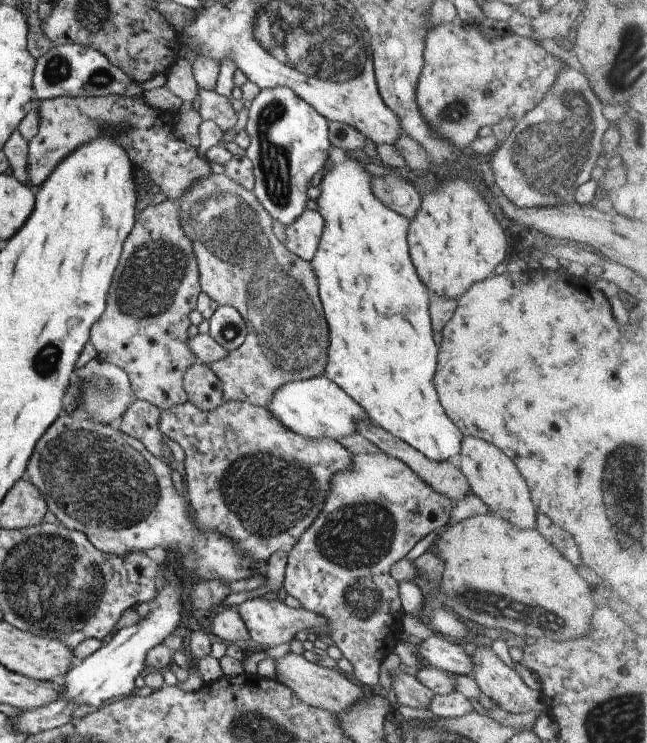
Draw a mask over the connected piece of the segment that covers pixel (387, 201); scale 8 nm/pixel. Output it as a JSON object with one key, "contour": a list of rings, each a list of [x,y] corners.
{"contour":[[[397,176],[384,178],[371,177],[372,193],[391,210],[411,220],[419,210],[420,196],[415,188],[404,179]]]}

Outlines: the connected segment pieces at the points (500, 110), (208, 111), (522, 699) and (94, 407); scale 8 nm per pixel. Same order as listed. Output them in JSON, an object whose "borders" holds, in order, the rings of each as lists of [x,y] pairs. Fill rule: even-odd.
{"borders":[[[[457,20],[439,23],[429,30],[424,38],[422,59],[423,68],[416,84],[416,103],[420,113],[434,135],[447,139],[448,143],[461,150],[477,137],[481,126],[492,127],[501,119],[520,119],[537,106],[564,68],[561,59],[547,53],[530,37],[509,32],[505,36],[487,38],[476,26]]],[[[199,86],[197,99],[199,104],[197,111],[202,121],[215,122],[223,133],[235,124],[237,117],[236,112],[231,109],[230,99]]],[[[477,648],[471,658],[474,664],[471,678],[477,684],[480,692],[485,694],[489,700],[495,702],[497,709],[504,710],[512,715],[528,712],[538,713],[545,710],[546,706],[541,692],[524,685],[521,678],[511,668],[503,664],[490,648]]],[[[97,356],[89,360],[83,367],[75,370],[75,378],[80,383],[76,408],[85,412],[87,419],[96,423],[109,425],[115,418],[122,417],[127,407],[135,400],[128,374]]]]}

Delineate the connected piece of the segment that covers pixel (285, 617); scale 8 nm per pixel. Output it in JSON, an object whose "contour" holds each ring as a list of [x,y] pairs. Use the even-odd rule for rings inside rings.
{"contour":[[[255,597],[238,604],[236,609],[247,627],[249,642],[257,644],[259,649],[277,646],[283,642],[289,643],[297,632],[307,632],[311,628],[320,628],[321,632],[328,632],[328,620],[324,619],[324,616],[317,615],[301,606],[288,607],[280,598],[265,600],[265,598]]]}

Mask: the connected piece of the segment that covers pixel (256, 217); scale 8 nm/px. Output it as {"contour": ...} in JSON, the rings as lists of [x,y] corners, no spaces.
{"contour":[[[211,173],[192,184],[191,188],[185,191],[175,202],[180,208],[180,223],[184,233],[191,239],[192,249],[195,255],[198,268],[198,283],[200,290],[203,291],[211,300],[214,300],[218,306],[227,305],[237,310],[246,324],[246,338],[241,346],[230,350],[227,355],[219,360],[215,360],[208,365],[211,372],[218,378],[222,388],[222,395],[225,401],[245,401],[249,404],[266,408],[270,401],[272,393],[291,381],[302,381],[319,375],[324,376],[324,366],[327,362],[326,352],[328,350],[328,324],[322,313],[322,304],[318,297],[318,284],[312,271],[309,261],[301,260],[298,256],[291,254],[281,244],[281,242],[271,232],[272,218],[265,212],[265,209],[259,204],[252,191],[239,186],[234,180],[225,175]]]}

